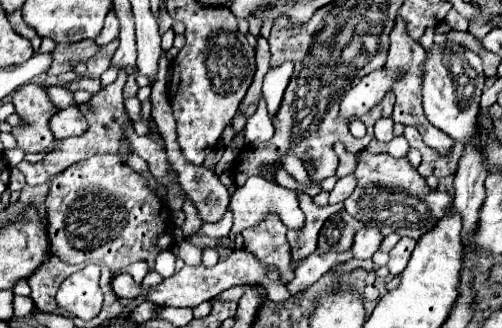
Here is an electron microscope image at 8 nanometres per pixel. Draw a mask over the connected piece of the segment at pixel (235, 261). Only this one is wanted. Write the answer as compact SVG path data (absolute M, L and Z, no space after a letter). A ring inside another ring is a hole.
M242 248L242 250L232 252L228 256L228 260L220 260L214 268L184 266L172 278L164 279L159 285L147 290L146 300L157 306L194 308L194 306L214 298L216 294L224 292L226 288L232 288L232 286L238 286L238 284L260 284L268 290L268 298L274 300L274 302L284 302L284 300L290 298L288 284L282 282L280 272L276 272L276 268L264 268L264 264L260 264L260 260L256 260L252 252Z

